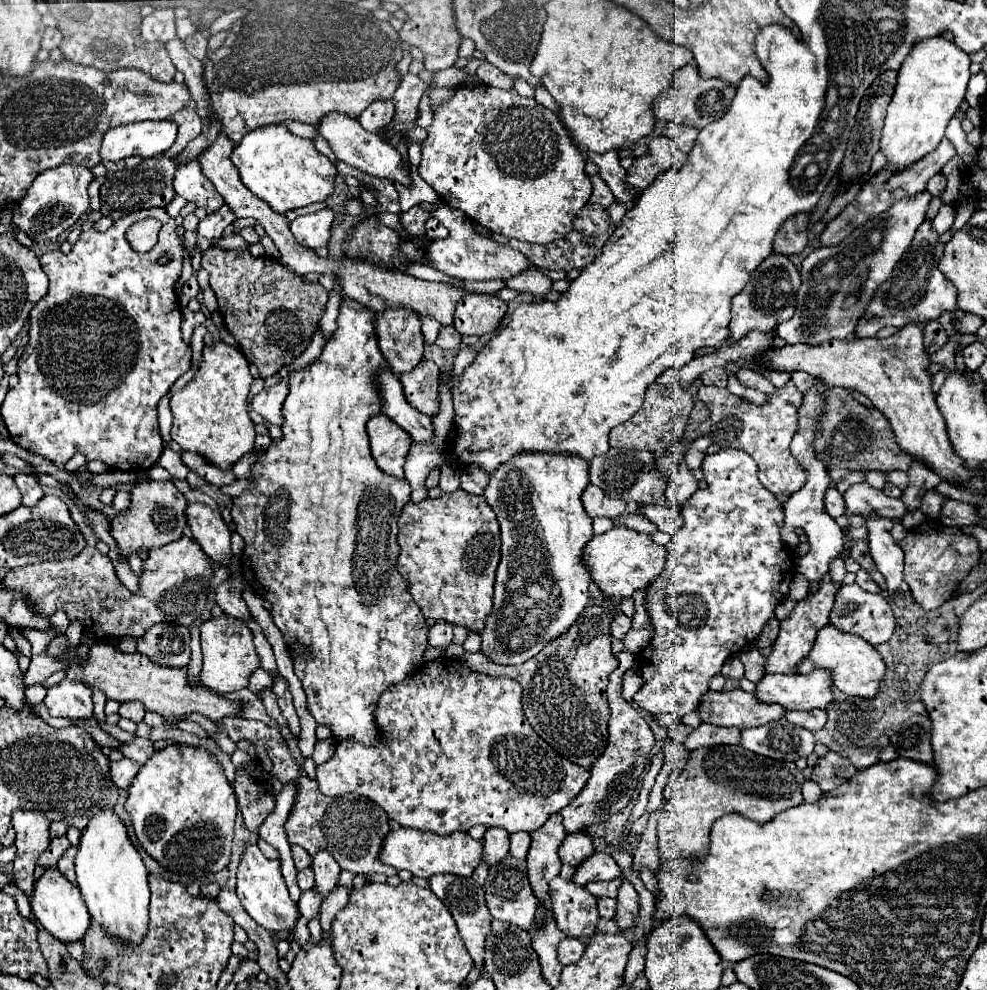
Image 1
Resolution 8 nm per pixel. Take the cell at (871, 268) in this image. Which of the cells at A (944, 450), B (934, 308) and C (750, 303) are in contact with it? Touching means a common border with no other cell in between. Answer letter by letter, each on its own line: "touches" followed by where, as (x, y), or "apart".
A: touches (820, 343)
B: touches (888, 277)
C: touches (794, 302)

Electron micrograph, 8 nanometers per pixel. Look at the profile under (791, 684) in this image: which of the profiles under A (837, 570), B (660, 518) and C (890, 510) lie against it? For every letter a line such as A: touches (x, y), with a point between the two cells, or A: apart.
A: apart
B: apart
C: apart

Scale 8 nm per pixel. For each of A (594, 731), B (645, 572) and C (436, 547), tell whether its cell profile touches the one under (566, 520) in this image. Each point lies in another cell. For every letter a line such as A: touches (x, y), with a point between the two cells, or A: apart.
A: touches (542, 647)
B: touches (583, 557)
C: touches (492, 599)

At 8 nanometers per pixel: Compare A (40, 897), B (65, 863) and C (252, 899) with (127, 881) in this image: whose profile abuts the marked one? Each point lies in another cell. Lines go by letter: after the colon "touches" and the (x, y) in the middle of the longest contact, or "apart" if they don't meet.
A: touches (84, 902)
B: touches (74, 865)
C: apart

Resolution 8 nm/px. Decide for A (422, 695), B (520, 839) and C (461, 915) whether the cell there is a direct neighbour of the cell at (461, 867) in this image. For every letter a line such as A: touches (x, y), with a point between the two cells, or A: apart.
A: touches (434, 831)
B: apart
C: touches (450, 873)

